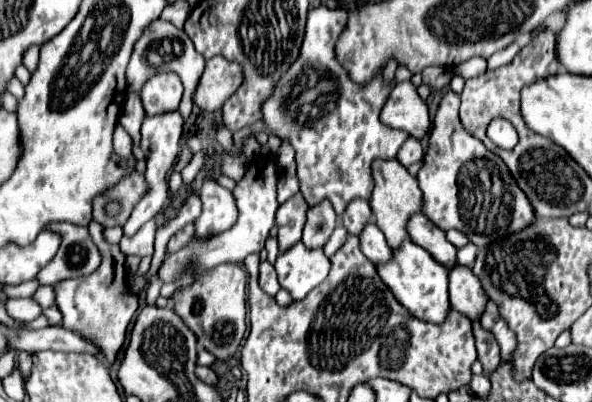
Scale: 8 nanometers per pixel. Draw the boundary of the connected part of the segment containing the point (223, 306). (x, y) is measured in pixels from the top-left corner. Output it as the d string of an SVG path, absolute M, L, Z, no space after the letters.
M219 265L199 275L199 281L173 297L175 313L197 335L197 341L215 355L217 361L233 357L247 329L247 275L241 265Z

